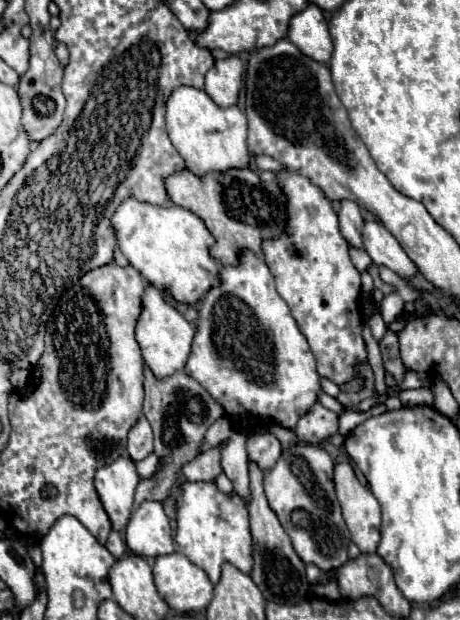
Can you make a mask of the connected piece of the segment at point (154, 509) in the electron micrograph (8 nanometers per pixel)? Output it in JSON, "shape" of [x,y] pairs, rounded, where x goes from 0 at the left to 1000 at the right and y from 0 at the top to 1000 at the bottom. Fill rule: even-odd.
{"shape":[[[311,810],[272,855],[276,884],[311,900],[341,900],[380,890],[380,871],[367,835],[346,810]]]}

